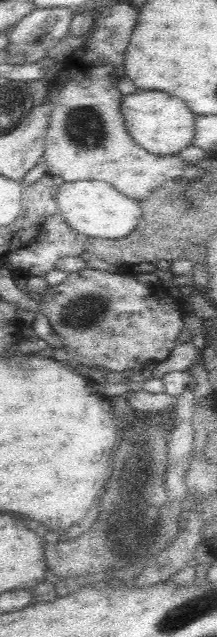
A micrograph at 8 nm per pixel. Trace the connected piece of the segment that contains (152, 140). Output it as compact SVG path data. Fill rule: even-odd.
M135 91L123 96L120 110L131 138L149 153L170 156L192 143L196 115L178 97L160 91Z

